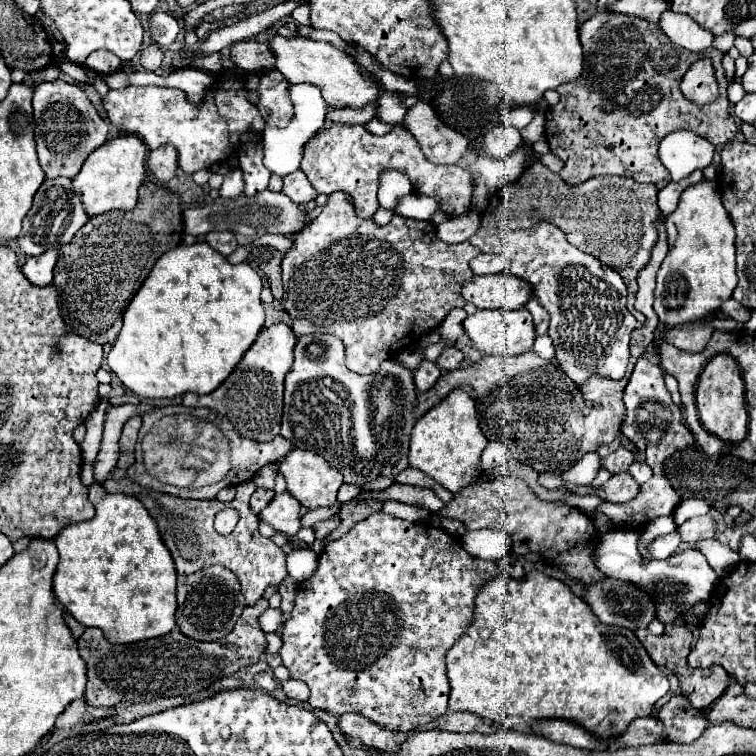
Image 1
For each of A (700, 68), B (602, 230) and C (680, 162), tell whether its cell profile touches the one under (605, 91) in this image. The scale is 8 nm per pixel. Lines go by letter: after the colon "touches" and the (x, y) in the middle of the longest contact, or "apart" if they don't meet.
A: touches (716, 81)
B: touches (604, 175)
C: touches (672, 132)

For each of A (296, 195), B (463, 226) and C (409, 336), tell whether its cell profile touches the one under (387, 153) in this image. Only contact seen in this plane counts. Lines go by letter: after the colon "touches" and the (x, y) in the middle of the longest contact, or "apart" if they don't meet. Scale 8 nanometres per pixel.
A: touches (309, 181)
B: touches (459, 214)
C: touches (358, 214)

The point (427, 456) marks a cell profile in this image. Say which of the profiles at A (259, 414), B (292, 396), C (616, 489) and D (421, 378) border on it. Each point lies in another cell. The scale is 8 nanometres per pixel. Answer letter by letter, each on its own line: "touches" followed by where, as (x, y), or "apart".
A: apart
B: touches (409, 443)
C: touches (479, 423)
D: apart

